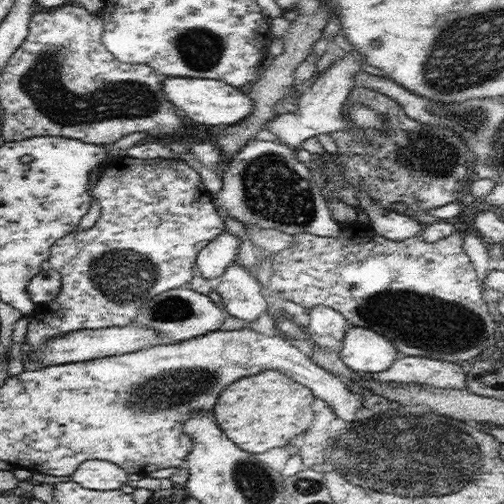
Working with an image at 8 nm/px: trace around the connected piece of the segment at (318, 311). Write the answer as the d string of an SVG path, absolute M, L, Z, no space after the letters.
M323 304L310 308L307 314L310 318L307 330L314 337L329 334L337 340L343 340L346 331L350 328L349 322L341 312Z

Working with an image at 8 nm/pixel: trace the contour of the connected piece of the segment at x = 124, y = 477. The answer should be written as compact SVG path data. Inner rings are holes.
M88 460L71 476L73 482L96 491L121 489L128 482L128 474L108 460Z

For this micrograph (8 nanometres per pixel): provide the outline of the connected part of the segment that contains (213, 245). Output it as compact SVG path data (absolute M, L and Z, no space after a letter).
M225 230L198 253L195 272L208 280L218 281L225 270L236 262L239 246L240 238Z

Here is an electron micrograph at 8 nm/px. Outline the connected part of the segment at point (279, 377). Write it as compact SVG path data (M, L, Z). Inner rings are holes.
M260 372L256 376L246 376L244 380L236 380L230 384L218 398L214 406L214 416L224 430L224 434L242 450L252 452L251 455L262 454L270 448L284 446L296 434L304 432L315 416L312 412L314 396L312 392L284 376L282 372Z

